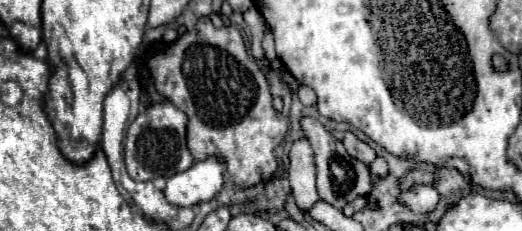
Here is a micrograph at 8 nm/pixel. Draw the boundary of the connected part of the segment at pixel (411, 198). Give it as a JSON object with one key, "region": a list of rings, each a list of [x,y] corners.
{"region":[[[422,185],[404,193],[404,203],[416,213],[428,213],[438,203],[438,191],[432,185]]]}

